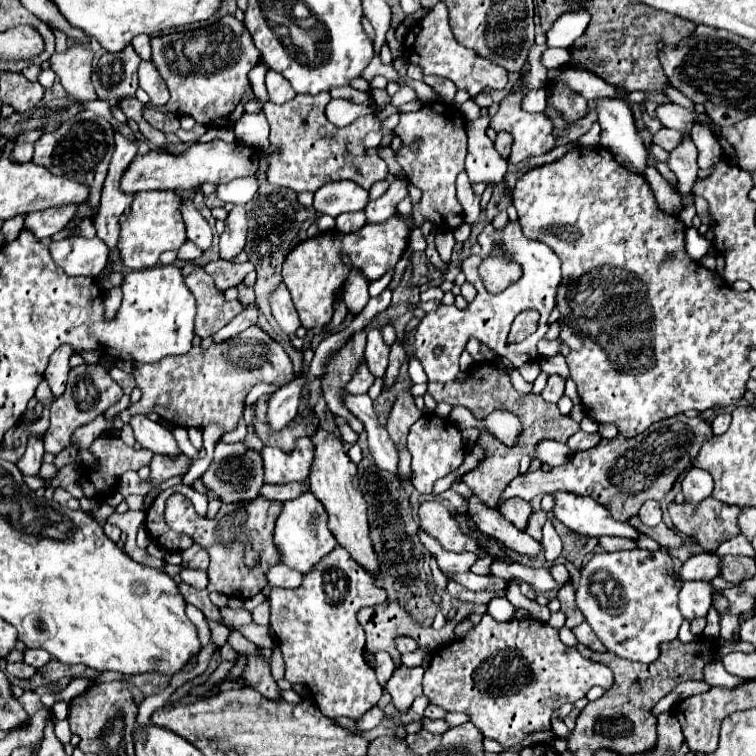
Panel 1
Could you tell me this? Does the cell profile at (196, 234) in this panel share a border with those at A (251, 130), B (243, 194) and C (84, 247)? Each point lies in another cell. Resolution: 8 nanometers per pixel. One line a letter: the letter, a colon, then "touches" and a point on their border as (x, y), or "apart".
A: apart
B: apart
C: apart

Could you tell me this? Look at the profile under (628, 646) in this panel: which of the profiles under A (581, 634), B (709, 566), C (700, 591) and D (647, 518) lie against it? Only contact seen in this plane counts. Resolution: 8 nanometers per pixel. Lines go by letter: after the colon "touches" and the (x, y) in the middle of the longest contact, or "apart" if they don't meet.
A: touches (595, 634)
B: touches (677, 576)
C: touches (678, 602)
D: apart

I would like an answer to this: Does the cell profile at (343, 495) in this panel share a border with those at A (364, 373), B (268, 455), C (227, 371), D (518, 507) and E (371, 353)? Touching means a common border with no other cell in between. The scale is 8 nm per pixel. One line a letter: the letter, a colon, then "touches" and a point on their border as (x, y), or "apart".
A: apart
B: touches (313, 457)
C: apart
D: apart
E: apart

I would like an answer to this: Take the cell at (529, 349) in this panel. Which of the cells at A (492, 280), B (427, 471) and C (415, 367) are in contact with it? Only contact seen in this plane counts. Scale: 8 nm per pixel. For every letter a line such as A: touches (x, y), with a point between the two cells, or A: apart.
A: touches (482, 278)
B: apart
C: touches (422, 366)

